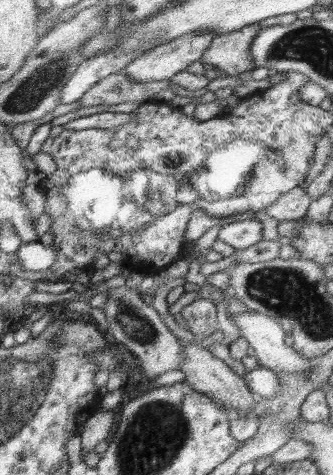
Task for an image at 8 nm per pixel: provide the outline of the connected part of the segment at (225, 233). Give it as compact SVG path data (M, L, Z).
M247 216L245 220L233 221L221 226L218 238L234 247L235 250L243 250L263 239L263 228L259 220Z

